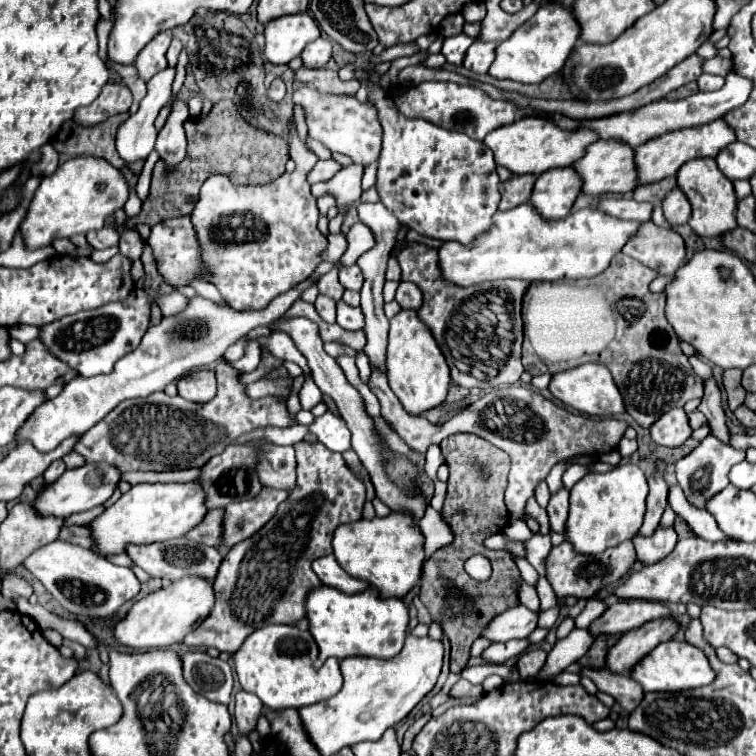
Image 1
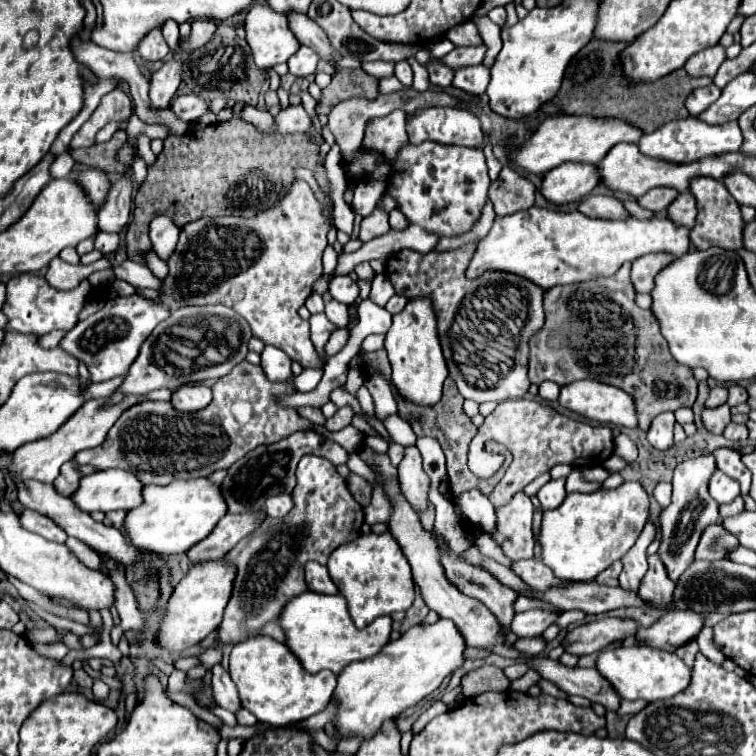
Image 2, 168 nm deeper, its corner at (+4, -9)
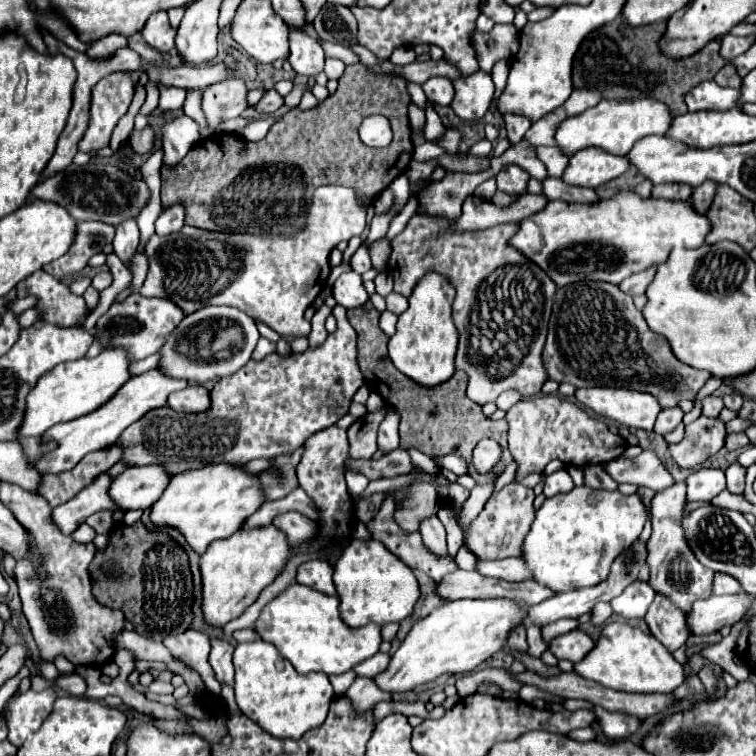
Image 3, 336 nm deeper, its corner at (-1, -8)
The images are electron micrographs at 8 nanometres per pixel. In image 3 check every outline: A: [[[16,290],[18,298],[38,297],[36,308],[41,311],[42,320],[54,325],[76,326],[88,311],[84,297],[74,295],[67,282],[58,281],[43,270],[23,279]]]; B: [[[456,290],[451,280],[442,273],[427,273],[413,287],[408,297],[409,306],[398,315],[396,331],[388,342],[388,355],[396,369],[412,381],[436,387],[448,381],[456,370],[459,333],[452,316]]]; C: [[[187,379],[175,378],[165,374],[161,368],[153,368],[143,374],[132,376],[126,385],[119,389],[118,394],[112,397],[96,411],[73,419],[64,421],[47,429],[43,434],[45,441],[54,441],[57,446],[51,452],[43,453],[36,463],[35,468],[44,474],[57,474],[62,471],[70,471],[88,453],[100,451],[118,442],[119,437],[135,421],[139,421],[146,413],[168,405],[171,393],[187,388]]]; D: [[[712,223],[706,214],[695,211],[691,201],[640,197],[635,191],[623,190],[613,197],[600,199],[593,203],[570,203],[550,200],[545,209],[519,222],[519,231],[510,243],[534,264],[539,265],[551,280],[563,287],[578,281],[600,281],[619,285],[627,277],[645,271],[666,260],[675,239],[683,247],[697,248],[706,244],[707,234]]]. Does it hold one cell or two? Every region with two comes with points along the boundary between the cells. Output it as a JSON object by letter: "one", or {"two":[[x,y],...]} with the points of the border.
{"A":"one","B":"one","C":"one","D":"one"}

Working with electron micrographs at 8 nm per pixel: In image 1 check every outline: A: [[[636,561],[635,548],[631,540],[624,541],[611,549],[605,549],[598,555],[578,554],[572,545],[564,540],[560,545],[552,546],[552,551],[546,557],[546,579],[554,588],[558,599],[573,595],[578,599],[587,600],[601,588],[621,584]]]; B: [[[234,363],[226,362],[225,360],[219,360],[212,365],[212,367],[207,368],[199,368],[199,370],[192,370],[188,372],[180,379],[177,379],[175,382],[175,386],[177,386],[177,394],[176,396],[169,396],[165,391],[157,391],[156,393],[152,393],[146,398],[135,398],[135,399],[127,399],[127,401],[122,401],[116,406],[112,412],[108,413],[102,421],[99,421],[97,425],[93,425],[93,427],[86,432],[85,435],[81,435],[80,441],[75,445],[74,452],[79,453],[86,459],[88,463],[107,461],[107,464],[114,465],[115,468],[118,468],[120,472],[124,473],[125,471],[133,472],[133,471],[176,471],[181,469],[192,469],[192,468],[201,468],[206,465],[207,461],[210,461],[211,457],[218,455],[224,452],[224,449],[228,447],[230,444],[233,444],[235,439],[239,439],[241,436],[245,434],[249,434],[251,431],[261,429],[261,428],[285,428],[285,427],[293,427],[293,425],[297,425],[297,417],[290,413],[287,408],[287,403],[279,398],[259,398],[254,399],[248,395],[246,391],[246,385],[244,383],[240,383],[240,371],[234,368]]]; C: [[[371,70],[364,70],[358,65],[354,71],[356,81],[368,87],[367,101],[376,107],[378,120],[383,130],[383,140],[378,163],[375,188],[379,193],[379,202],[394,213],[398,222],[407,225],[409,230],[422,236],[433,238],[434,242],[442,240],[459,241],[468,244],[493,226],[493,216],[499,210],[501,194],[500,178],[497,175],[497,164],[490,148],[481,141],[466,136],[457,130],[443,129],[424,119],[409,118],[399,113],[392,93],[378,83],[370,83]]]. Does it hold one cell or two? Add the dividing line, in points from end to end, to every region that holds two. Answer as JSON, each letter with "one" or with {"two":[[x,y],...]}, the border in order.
{"A":"one","B":{"two":[[212,367],[216,379],[216,392],[211,399],[205,402],[194,402],[176,394]]},"C":"one"}

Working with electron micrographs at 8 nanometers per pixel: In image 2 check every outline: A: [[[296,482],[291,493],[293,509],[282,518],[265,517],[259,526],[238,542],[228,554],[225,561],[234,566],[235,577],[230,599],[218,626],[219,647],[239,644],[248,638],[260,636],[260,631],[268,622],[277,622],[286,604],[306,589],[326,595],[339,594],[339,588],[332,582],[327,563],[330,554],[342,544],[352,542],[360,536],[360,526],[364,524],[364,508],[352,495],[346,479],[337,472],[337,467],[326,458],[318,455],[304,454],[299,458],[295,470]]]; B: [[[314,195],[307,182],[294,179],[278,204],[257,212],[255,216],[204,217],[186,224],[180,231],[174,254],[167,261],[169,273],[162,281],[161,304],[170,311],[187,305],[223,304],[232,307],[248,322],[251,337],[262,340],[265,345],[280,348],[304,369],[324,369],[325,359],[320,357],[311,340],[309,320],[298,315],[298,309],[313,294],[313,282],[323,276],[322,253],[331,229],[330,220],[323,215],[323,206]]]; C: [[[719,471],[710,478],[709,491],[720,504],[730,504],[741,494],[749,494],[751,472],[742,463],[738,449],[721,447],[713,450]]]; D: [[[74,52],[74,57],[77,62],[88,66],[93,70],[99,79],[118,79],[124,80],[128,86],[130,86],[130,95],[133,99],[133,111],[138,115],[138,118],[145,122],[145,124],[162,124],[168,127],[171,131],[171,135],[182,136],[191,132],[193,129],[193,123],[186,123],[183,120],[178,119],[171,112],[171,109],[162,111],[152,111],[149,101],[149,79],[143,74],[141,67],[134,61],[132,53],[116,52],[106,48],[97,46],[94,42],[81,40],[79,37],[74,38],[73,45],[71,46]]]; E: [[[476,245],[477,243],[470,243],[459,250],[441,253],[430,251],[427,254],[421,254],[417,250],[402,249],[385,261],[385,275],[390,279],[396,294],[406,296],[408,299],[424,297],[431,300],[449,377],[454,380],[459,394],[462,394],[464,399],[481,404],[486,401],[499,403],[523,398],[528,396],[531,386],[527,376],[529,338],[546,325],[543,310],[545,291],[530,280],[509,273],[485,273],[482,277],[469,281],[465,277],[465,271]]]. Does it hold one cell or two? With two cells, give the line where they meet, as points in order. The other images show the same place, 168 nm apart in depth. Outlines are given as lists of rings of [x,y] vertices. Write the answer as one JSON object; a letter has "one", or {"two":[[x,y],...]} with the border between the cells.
{"A":{"two":[[326,565],[310,560],[304,566],[304,580],[307,588]]},"B":"one","C":{"two":[[719,471],[723,471],[733,477],[739,484],[741,493]]},"D":"one","E":"one"}

